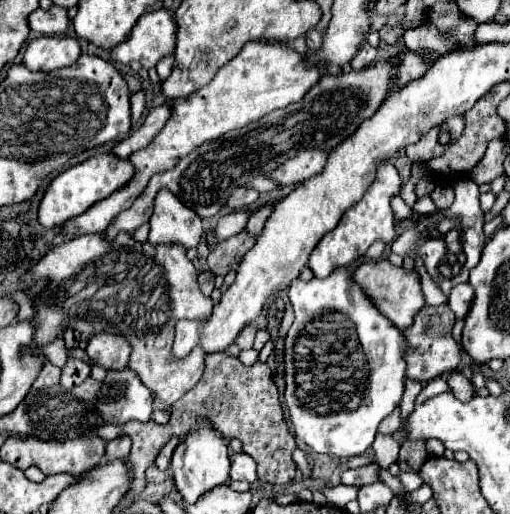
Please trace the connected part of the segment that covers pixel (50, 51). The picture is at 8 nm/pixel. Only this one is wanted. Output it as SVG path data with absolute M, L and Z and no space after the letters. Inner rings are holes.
M40 36L34 38L24 52L24 66L30 70L52 72L72 66L80 58L80 44L72 36Z

